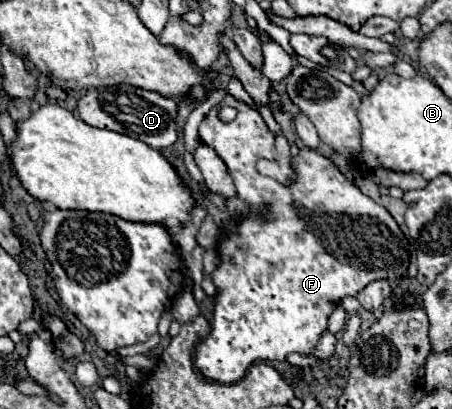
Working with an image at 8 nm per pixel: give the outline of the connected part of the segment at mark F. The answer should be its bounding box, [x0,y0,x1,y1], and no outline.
[195,94,409,384]

